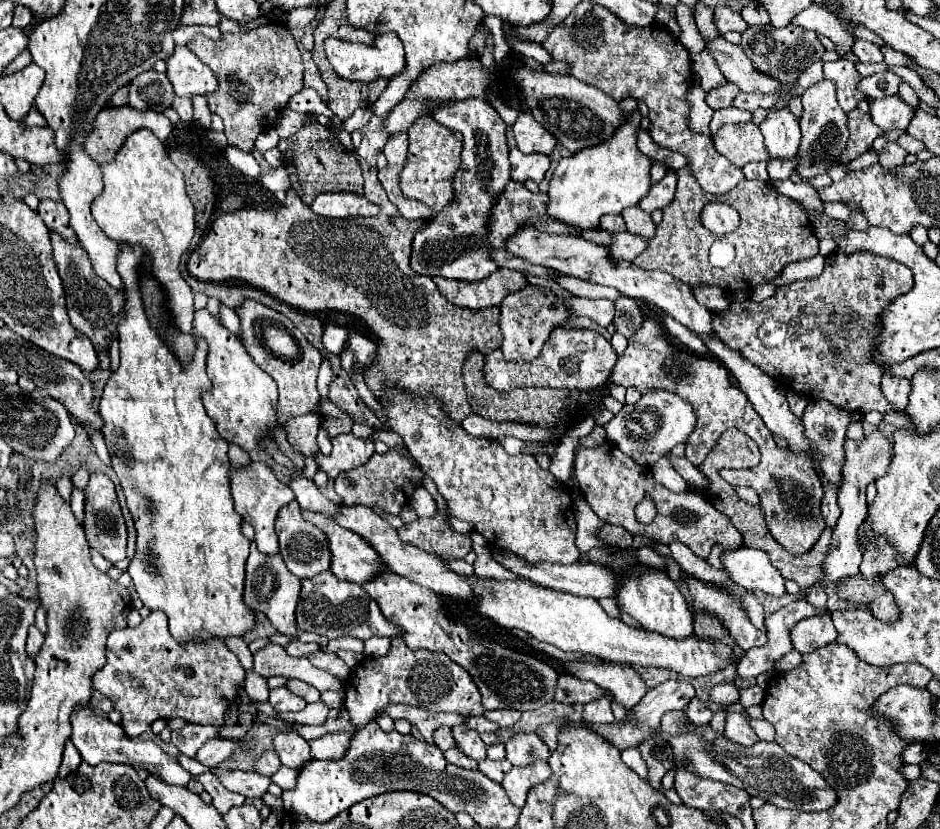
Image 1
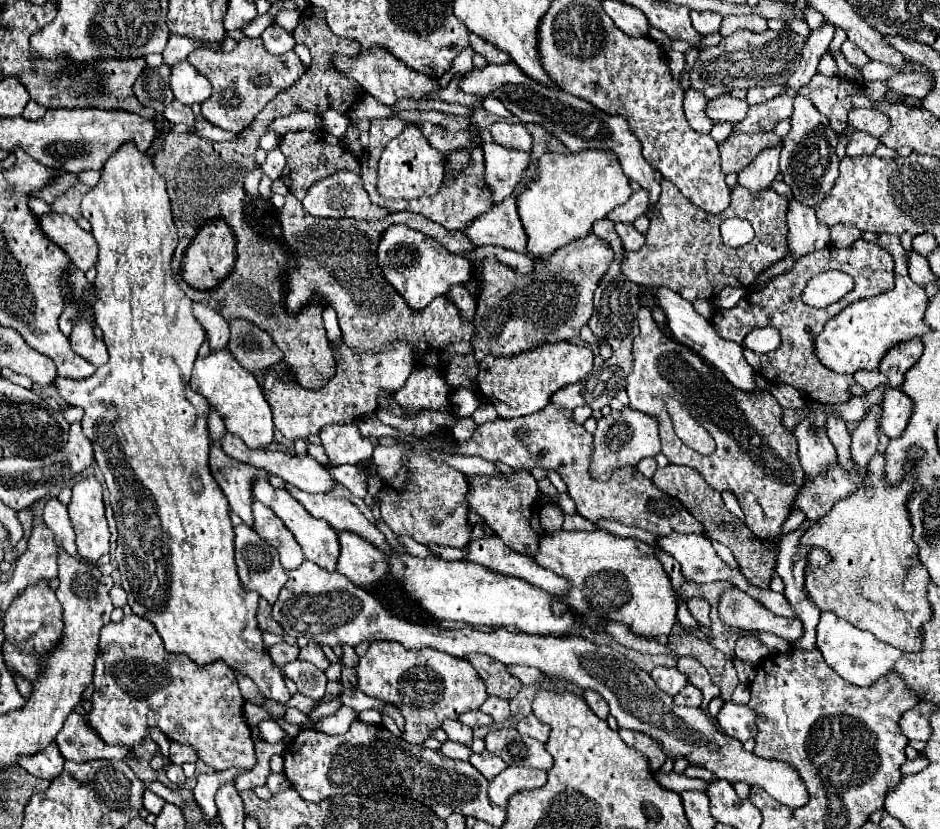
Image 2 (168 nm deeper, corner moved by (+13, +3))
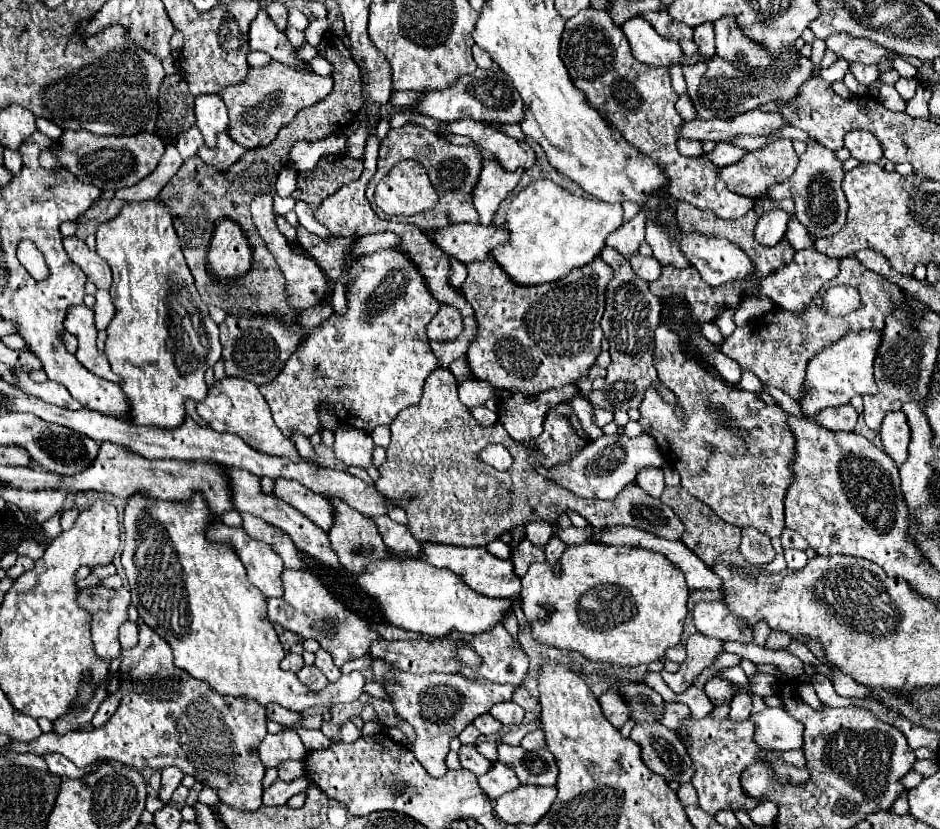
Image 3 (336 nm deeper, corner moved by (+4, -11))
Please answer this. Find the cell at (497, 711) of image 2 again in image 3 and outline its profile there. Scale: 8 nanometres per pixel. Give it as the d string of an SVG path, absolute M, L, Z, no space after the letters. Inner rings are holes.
M500 702L490 710L490 714L504 726L518 726L524 720L524 710L516 702Z

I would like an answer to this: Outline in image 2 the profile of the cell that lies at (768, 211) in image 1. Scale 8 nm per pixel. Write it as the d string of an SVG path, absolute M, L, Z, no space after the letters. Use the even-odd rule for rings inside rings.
M661 180L661 196L659 202L651 208L651 224L647 230L647 242L639 252L625 252L621 258L621 272L627 280L641 284L641 286L667 286L675 292L679 292L685 300L693 302L697 298L715 298L719 294L719 290L723 290L725 286L735 286L735 282L739 282L741 286L751 286L771 264L779 262L781 258L785 258L789 254L789 246L787 246L787 198L783 194L777 194L773 190L761 190L759 194L753 194L749 188L737 184L731 190L731 204L729 208L725 208L721 214L709 214L701 208L697 208L695 204L691 204L681 190L677 190L677 186L669 180ZM729 216L739 216L743 220L749 220L753 230L755 230L755 238L739 248L729 248L723 244L721 234L719 234L719 224L721 220L729 218Z

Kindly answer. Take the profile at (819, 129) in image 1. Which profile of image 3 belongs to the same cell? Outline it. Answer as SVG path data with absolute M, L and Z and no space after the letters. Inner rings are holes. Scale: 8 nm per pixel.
M812 140L808 144L808 150L800 156L800 164L798 164L796 172L792 174L792 178L770 186L768 196L772 200L782 200L782 198L794 200L794 204L796 204L794 216L808 228L812 238L818 240L824 236L834 236L846 224L848 202L840 188L842 178L844 178L844 170L842 170L842 164L838 162L838 158L834 158L834 152Z

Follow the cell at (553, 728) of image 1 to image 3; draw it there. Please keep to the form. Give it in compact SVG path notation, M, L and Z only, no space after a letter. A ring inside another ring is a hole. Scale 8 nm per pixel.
M534 730L534 732L526 734L526 736L522 738L520 746L522 746L524 750L536 750L536 748L546 748L546 742L544 742L544 734L542 734L542 730Z

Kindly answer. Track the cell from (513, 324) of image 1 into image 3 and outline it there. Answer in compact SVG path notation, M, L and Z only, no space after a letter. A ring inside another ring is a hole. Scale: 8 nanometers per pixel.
M490 258L472 262L466 268L468 278L464 280L460 290L466 302L474 308L474 318L478 324L478 334L466 350L466 358L472 374L478 380L490 382L494 388L506 388L520 394L538 394L544 390L576 384L588 374L588 370L596 362L596 356L600 354L600 318L604 312L606 284L610 282L610 266L606 266L602 258L594 258L594 262L578 270L570 270L566 278L560 278L558 282L526 286L526 290L522 290L522 286L514 286Z

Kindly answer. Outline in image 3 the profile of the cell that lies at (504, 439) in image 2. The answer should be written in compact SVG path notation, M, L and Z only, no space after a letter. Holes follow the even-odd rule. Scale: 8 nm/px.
M438 368L426 380L422 400L418 404L402 410L398 414L398 418L390 424L390 430L392 430L392 442L386 450L384 464L378 468L380 478L376 480L376 488L382 490L394 502L402 502L402 510L408 514L408 520L410 520L408 528L418 542L446 542L452 546L486 546L492 540L500 538L500 534L512 532L518 526L526 526L530 520L544 520L544 522L552 524L552 520L556 522L558 516L568 510L584 516L588 520L588 524L596 530L604 530L604 528L620 524L620 526L634 526L640 530L648 530L662 538L680 540L680 536L682 536L682 522L678 522L678 516L666 504L662 504L658 498L652 498L650 494L646 494L636 482L626 486L624 492L620 492L618 498L614 498L614 500L586 502L584 498L574 498L574 494L570 494L568 490L562 490L558 484L550 482L548 478L542 478L536 472L536 468L530 462L532 450L540 450L542 466L554 466L554 462L566 460L574 450L582 448L588 442L586 432L582 430L576 414L572 412L572 408L568 404L550 408L544 418L544 432L534 442L534 448L530 448L530 446L524 448L524 446L518 446L516 442L510 442L510 438L500 422L496 422L492 426L480 426L474 420L474 416L470 414L470 410L460 402L456 378L450 374L450 370ZM488 444L502 444L508 448L508 452L512 454L512 460L514 460L508 470L500 472L476 458L478 452L484 450L484 446L488 446ZM406 492L414 494L414 500L416 500L414 504L406 506L406 500L404 500Z

